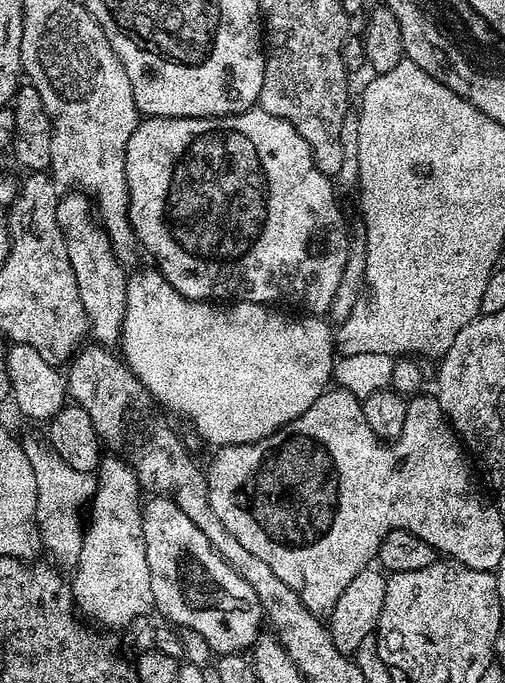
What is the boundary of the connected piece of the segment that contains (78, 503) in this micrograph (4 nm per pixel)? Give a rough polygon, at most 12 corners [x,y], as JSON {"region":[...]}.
{"region":[[21,439],[38,487],[43,549],[75,567],[97,475]]}

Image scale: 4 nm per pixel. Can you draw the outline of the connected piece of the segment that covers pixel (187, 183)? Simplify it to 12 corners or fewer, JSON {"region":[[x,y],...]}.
{"region":[[257,106],[149,116],[139,247],[187,300],[326,314],[333,181]]}

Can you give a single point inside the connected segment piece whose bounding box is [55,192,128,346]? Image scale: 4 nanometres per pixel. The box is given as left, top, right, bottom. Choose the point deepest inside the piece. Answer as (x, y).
(102, 280)

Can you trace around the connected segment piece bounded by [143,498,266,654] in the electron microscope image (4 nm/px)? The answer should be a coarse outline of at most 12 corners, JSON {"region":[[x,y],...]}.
{"region":[[163,498],[143,505],[154,608],[216,654],[262,635],[258,594]]}

